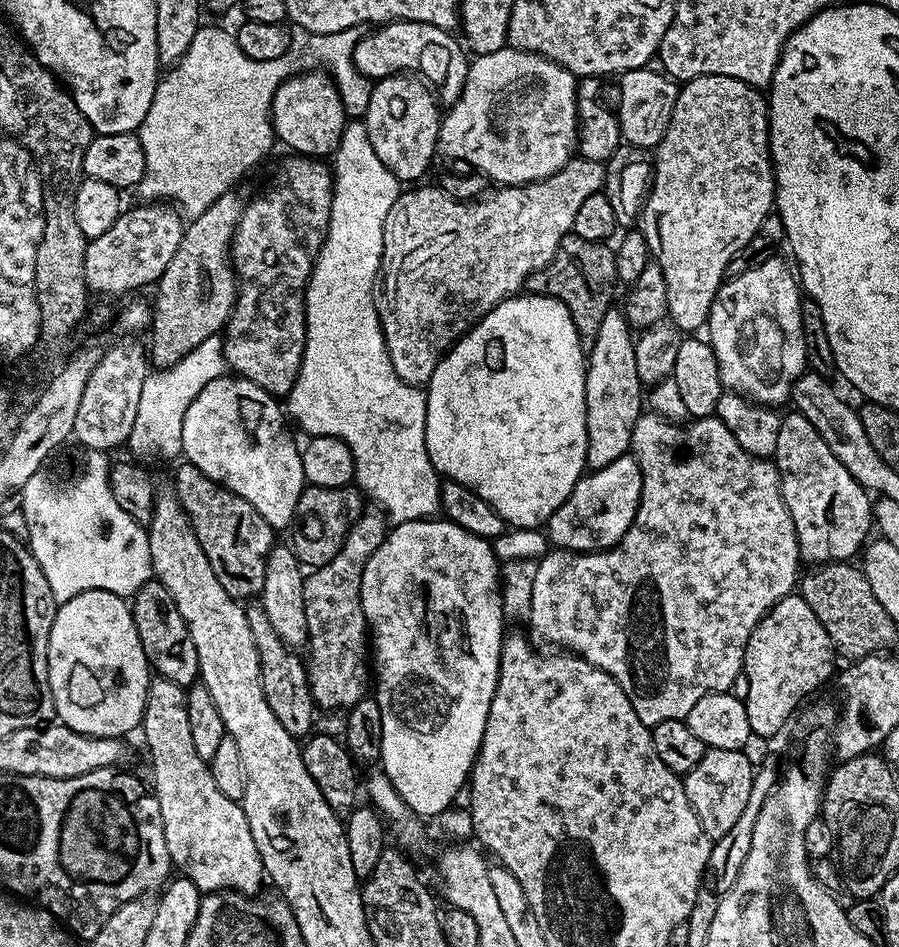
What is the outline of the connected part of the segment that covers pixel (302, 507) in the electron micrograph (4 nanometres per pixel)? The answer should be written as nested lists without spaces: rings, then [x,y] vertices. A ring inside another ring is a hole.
[[[308,486],[298,498],[296,513],[290,529],[290,545],[300,563],[309,569],[321,568],[342,550],[342,542],[350,526],[365,511],[366,504],[359,488],[327,488]]]

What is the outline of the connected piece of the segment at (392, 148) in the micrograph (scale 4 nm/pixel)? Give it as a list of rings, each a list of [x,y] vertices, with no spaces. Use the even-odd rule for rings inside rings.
[[[412,74],[385,76],[384,79],[373,83],[370,102],[366,106],[362,119],[366,126],[366,134],[370,134],[370,146],[374,146],[374,154],[378,154],[382,166],[386,166],[386,170],[394,173],[396,179],[401,182],[423,181],[420,179],[427,174],[432,159],[438,156],[440,143],[442,108],[433,89]]]

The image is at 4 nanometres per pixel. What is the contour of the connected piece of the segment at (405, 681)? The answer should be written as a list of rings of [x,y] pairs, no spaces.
[[[429,518],[427,520],[411,520],[395,525],[385,535],[382,546],[370,554],[370,562],[366,562],[366,570],[362,570],[362,610],[368,623],[370,633],[370,652],[374,657],[374,695],[382,710],[382,750],[379,763],[382,770],[394,782],[394,790],[402,794],[402,802],[410,806],[421,818],[438,818],[447,808],[457,803],[456,795],[460,787],[469,783],[472,765],[480,753],[482,734],[486,730],[486,718],[490,714],[490,702],[494,699],[494,690],[500,673],[500,651],[506,635],[506,619],[501,600],[501,565],[495,554],[493,545],[483,540],[478,534],[470,534],[470,530],[462,530],[462,526],[452,523],[447,518]]]

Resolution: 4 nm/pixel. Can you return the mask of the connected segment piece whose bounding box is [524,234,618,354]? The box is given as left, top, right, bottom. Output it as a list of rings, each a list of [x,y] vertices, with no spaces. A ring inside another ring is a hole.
[[[569,234],[562,238],[551,262],[524,279],[524,288],[531,295],[558,298],[558,302],[570,310],[570,318],[574,318],[574,330],[578,330],[578,342],[586,354],[594,350],[594,338],[598,338],[602,318],[606,318],[609,308],[613,307],[612,295],[618,289],[616,254],[608,247],[607,243]]]

